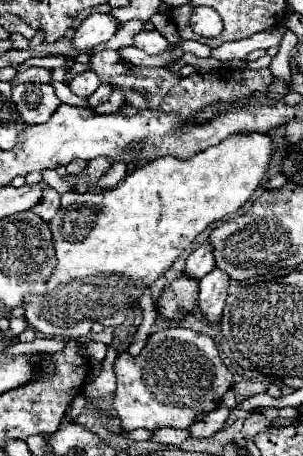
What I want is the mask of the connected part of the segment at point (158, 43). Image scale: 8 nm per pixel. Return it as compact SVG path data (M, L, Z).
M142 29L138 35L134 35L134 43L132 45L136 45L142 51L146 51L148 55L156 55L156 53L160 53L160 51L170 47L166 43L166 39L158 31L146 31L146 29Z

